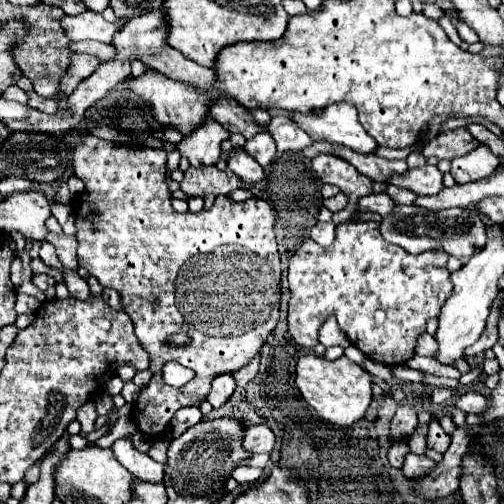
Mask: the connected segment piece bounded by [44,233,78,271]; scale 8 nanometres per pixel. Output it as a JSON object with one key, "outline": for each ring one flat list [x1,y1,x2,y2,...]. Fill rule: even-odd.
{"outline":[[48,233,44,237,44,241,50,241,56,249,58,259,68,267,68,269,78,269,78,261,76,261,76,237,68,237,68,235,54,235]]}

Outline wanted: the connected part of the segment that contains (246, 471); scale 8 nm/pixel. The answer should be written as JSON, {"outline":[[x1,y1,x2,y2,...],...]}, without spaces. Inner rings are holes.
{"outline":[[238,467,238,471,234,471,234,479,238,483,256,483,260,477,262,477,262,469,256,469,256,467]]}

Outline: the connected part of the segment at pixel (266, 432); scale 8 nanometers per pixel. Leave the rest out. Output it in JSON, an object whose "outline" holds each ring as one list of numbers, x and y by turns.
{"outline":[[252,425,246,429,246,439,244,439,244,447,248,447,248,451,252,453,270,453,276,445,276,437,272,433,270,427,266,425]]}

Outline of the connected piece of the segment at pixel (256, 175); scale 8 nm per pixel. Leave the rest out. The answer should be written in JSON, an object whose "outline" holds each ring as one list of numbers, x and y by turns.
{"outline":[[232,151,232,159,228,161,228,169,234,171,246,185,256,185,264,179,264,171,252,157,244,155,242,151]]}

